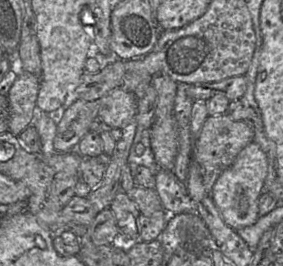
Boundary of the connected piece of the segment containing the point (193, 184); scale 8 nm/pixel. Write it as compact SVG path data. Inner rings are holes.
M227 114L208 116L192 148L191 164L189 166L187 180L185 181L190 198L197 204L205 196L211 195L214 183L221 173L230 167L241 150L253 141L254 129L248 126L243 120L234 121Z

